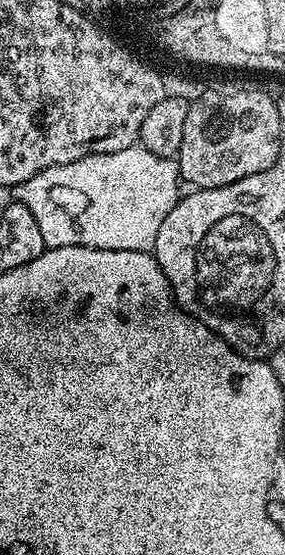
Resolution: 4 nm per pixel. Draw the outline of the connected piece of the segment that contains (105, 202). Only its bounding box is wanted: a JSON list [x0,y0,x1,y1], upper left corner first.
[16,147,180,251]

